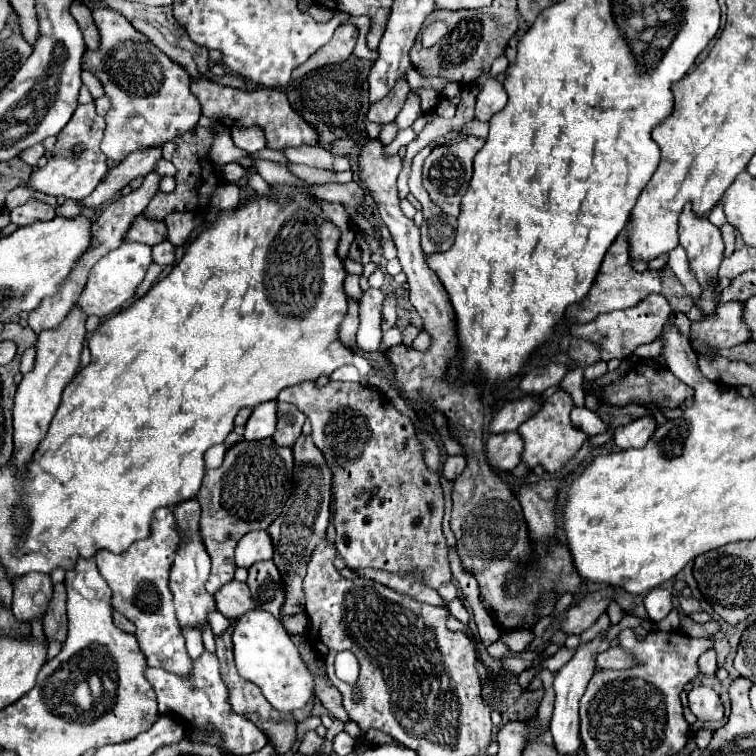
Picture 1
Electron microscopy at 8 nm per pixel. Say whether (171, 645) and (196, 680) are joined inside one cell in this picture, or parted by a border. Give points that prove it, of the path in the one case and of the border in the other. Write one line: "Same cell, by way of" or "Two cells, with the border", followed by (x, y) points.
Two cells, with the border (149, 668), (166, 669), (168, 672), (173, 672), (180, 676), (187, 676), (189, 673), (191, 673), (192, 661)

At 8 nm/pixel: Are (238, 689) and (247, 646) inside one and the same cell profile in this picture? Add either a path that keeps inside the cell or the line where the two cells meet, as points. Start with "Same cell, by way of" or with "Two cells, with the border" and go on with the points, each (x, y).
Two cells, with the border (232, 634), (232, 648), (234, 649), (236, 668), (239, 675), (244, 677), (244, 680), (252, 681), (252, 684), (259, 687)

